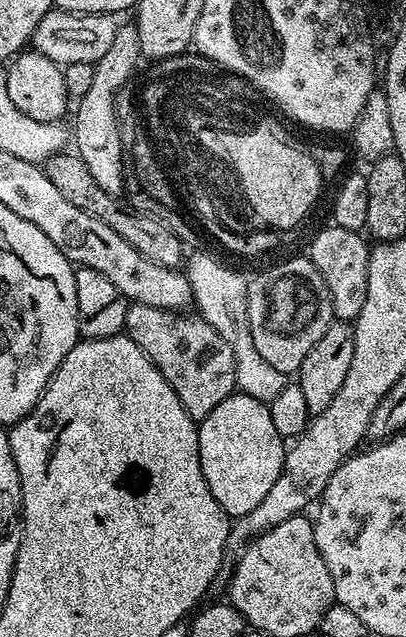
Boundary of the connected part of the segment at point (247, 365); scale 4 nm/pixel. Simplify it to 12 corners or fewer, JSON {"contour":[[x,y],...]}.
{"contour":[[197,250],[196,313],[235,356],[237,390],[268,404],[287,375],[251,340],[246,275]]}

